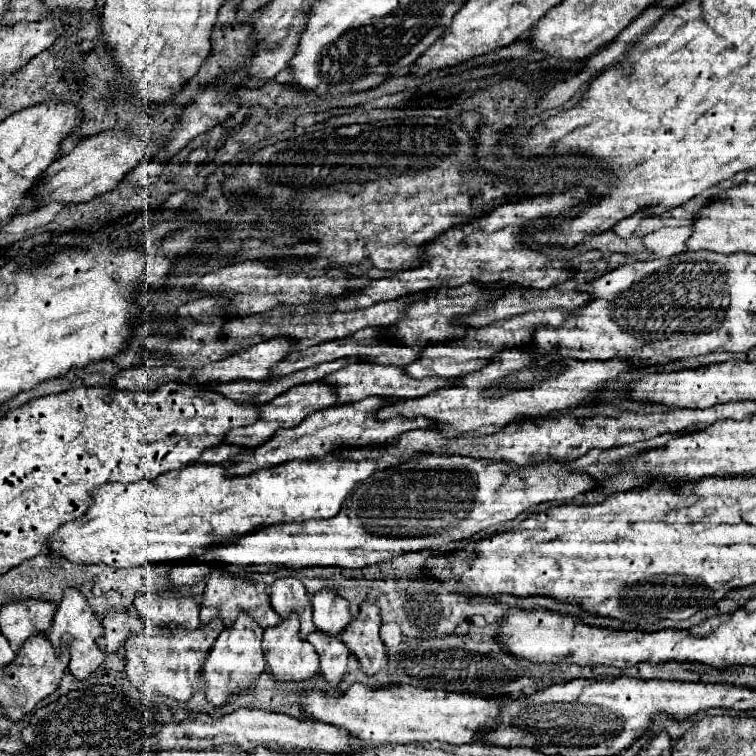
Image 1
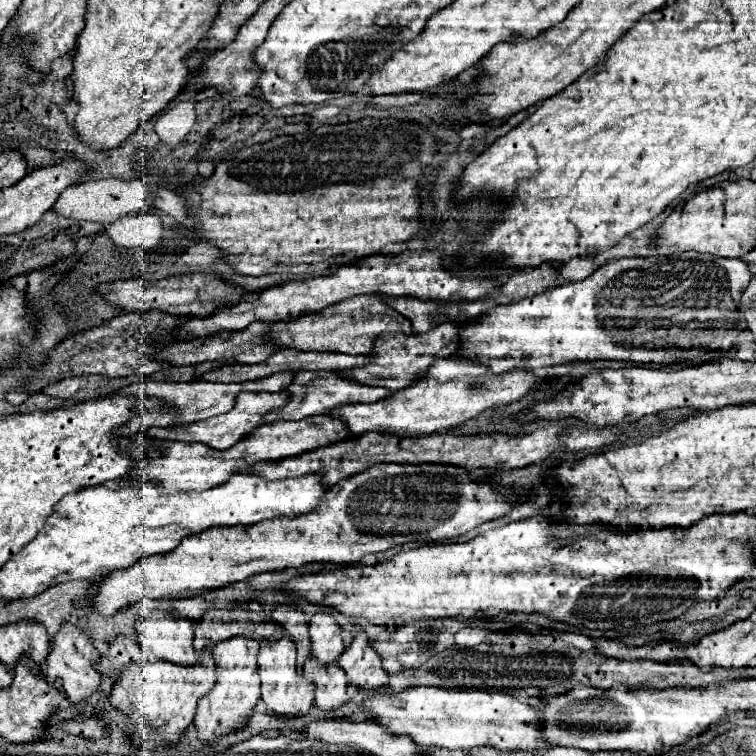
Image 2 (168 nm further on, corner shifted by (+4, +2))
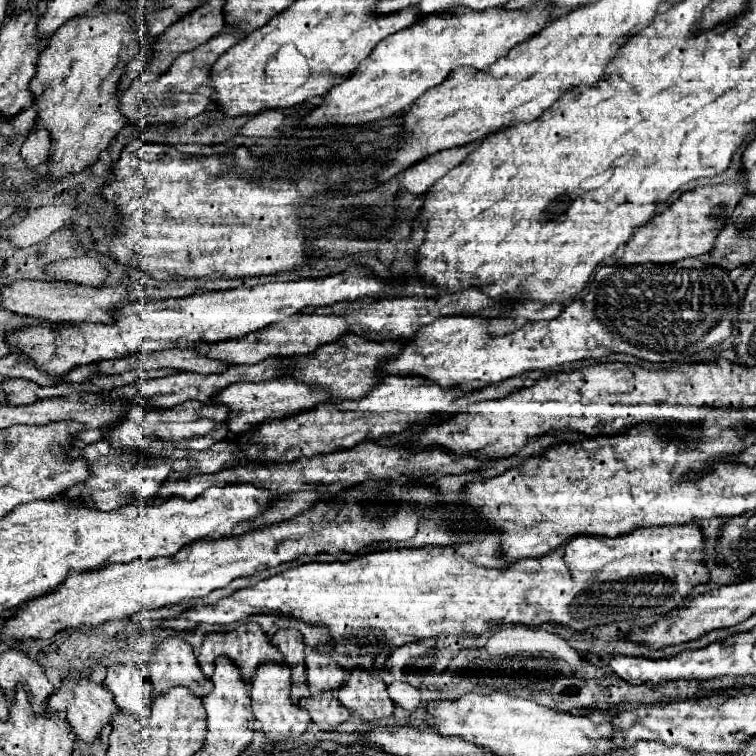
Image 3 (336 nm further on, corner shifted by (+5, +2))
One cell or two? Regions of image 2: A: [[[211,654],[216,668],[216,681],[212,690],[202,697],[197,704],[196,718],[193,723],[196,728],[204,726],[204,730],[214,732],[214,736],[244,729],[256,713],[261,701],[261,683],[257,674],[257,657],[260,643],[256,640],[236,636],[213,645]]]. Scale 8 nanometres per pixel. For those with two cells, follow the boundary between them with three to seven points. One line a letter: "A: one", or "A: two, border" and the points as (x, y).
A: one

